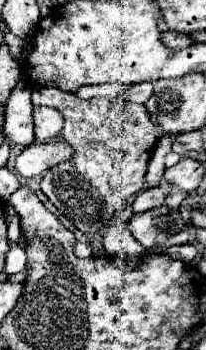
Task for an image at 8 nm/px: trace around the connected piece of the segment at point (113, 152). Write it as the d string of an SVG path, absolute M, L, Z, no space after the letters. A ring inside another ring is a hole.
M46 88L46 102L62 112L64 116L62 140L72 144L72 148L76 150L76 156L70 158L68 162L54 166L50 172L46 172L40 182L40 190L60 210L60 214L64 214L80 232L96 234L110 224L116 212L124 210L124 206L134 194L144 190L148 160L160 136L158 128L148 118L144 104L130 104L130 102L122 102L120 98L80 100L76 94L62 92L58 88Z

